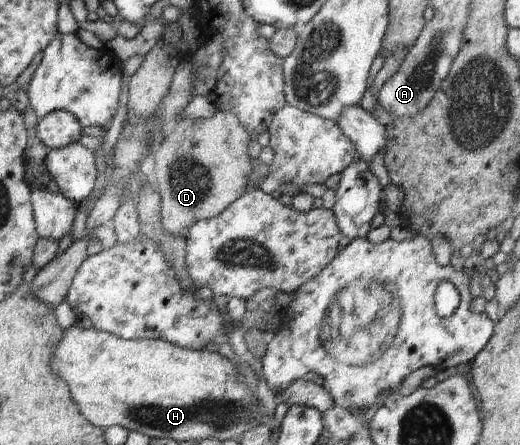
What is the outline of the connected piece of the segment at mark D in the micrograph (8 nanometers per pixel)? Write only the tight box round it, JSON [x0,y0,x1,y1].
[152,110,252,239]

